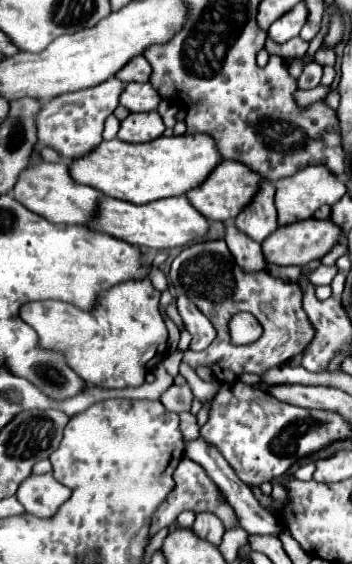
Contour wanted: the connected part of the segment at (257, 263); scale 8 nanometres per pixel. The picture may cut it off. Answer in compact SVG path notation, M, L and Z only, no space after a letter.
M228 222L228 226L226 226L226 238L224 240L226 240L232 256L236 258L236 264L244 272L266 270L268 262L264 258L262 246L258 242L252 242L246 234L240 234L240 230L236 230L232 226L232 222Z

